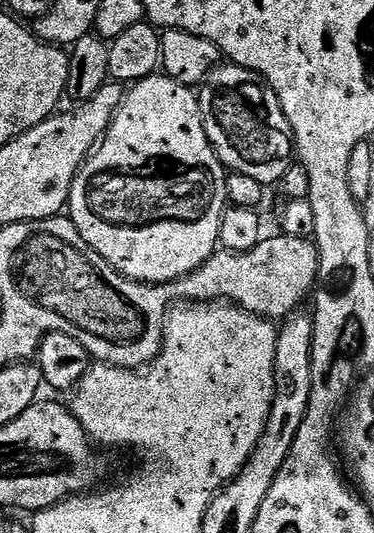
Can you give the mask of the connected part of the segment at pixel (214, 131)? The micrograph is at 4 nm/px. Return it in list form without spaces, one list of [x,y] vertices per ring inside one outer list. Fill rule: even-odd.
[[[225,62],[215,67],[212,74],[204,80],[198,91],[198,98],[206,137],[212,142],[212,148],[216,150],[216,156],[225,168],[229,172],[246,173],[246,177],[254,177],[254,181],[265,185],[279,184],[286,169],[293,166],[294,140],[290,121],[286,121],[286,113],[282,113],[282,105],[271,87],[255,71]]]

